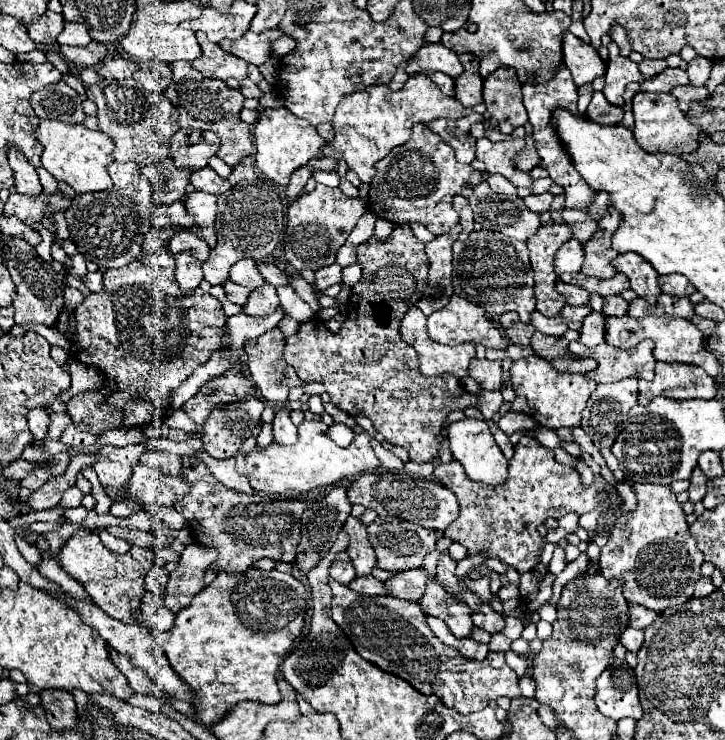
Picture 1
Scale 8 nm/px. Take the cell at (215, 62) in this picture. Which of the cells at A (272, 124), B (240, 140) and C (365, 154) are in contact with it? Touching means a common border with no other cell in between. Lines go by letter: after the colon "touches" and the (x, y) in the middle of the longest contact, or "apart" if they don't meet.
A: apart
B: touches (211, 77)
C: apart

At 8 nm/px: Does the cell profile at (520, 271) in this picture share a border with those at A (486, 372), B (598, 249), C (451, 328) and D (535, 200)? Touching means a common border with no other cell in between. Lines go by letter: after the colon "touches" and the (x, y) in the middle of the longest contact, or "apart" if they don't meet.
A: apart
B: apart
C: touches (476, 305)
D: apart

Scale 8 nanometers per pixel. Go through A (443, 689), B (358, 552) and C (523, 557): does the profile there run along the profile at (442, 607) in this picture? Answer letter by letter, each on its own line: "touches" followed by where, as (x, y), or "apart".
A: touches (421, 607)
B: apart
C: apart

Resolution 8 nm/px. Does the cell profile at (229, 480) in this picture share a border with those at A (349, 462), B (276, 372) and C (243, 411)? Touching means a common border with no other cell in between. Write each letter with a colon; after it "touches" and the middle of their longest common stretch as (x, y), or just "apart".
A: touches (241, 475)
B: apart
C: touches (215, 457)

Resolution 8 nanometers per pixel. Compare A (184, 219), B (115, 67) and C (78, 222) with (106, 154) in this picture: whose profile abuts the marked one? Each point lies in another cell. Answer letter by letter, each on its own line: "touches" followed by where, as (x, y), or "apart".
A: apart
B: apart
C: touches (104, 190)

